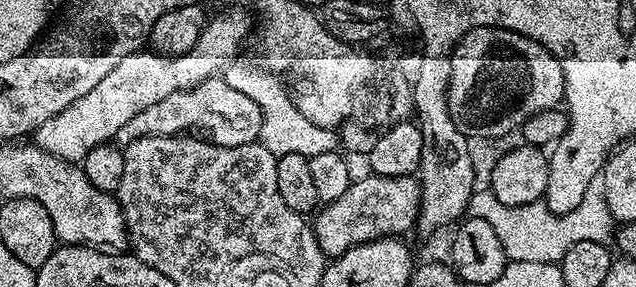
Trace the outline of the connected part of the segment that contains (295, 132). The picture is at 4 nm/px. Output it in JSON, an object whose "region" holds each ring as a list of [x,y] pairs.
{"region":[[[241,58],[234,59],[224,69],[223,79],[227,86],[239,90],[251,98],[259,106],[263,114],[263,126],[259,137],[260,143],[264,144],[267,150],[275,157],[283,154],[303,154],[310,157],[315,154],[327,154],[334,151],[339,144],[339,136],[332,128],[315,126],[315,122],[307,122],[303,114],[295,106],[290,89],[280,84],[278,77],[264,67],[256,68],[253,64],[244,64]]]}

